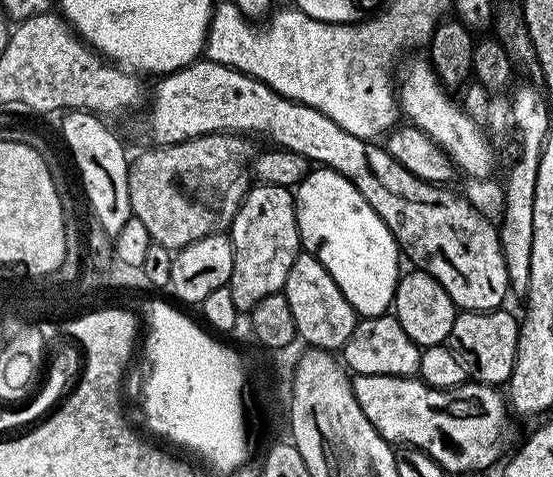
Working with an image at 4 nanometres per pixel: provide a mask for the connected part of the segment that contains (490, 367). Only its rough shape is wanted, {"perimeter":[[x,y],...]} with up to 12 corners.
{"perimeter":[[455,316],[448,344],[473,380],[509,382],[519,318]]}

